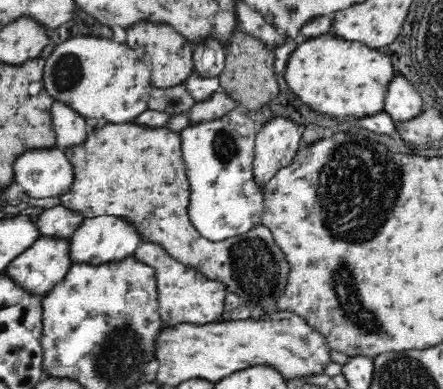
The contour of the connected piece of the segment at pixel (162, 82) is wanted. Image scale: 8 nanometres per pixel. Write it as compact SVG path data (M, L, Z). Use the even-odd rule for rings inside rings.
M140 22L127 29L127 44L137 54L140 62L150 71L151 84L160 89L184 84L194 74L194 47L186 42L172 26Z

